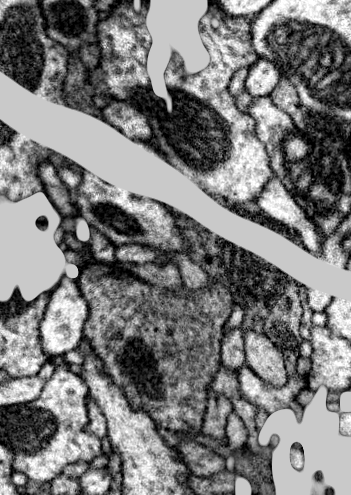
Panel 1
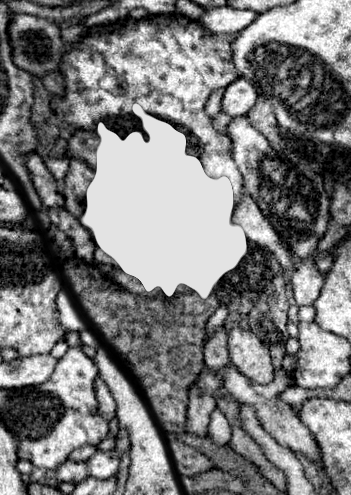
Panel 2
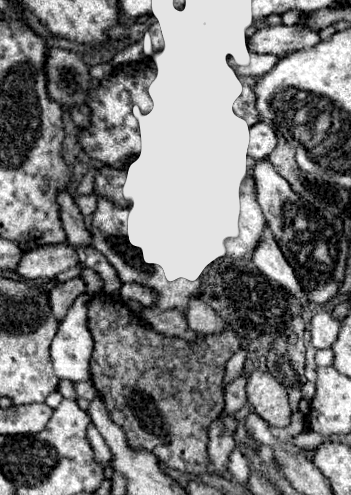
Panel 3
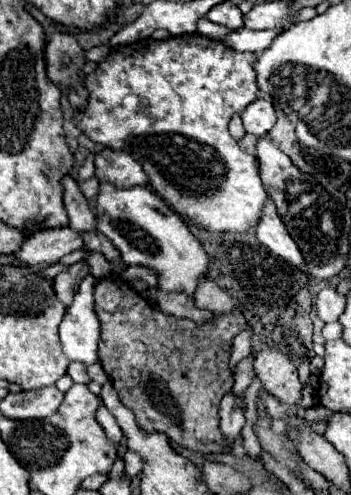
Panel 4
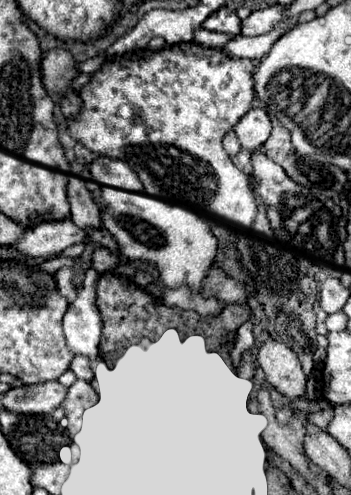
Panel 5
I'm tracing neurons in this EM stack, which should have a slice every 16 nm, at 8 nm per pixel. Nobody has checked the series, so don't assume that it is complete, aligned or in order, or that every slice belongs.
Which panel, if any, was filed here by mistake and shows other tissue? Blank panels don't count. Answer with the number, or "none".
none

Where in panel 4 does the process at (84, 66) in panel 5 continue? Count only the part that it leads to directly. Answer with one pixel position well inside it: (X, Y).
(97, 55)

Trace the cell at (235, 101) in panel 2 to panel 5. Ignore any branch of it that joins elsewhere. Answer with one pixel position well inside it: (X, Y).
(254, 129)

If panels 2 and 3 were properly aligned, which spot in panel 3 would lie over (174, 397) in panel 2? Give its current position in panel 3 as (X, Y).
(195, 437)

